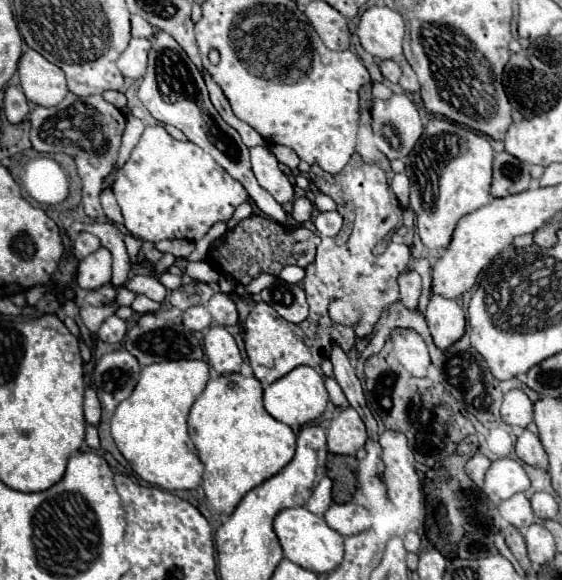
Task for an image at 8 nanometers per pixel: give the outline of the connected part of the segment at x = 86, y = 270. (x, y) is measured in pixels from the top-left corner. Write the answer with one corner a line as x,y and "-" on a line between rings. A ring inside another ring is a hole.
105,247
79,261
77,283
109,283
109,281
111,281
111,253

